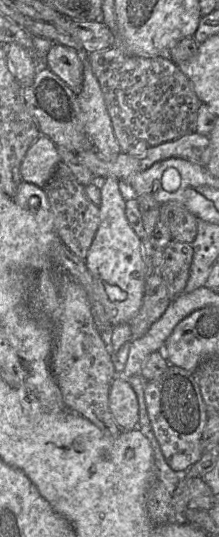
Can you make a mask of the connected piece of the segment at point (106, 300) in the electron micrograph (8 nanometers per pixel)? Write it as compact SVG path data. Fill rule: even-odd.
M115 177L100 180L101 202L99 204L100 224L88 254L84 259L94 280L96 301L100 302L109 323L116 326L129 321L138 312L145 291L145 263L142 258L142 241L130 226L126 214L126 199ZM106 285L117 285L126 292L124 300L112 300L106 294Z

